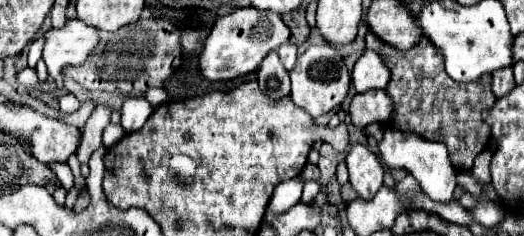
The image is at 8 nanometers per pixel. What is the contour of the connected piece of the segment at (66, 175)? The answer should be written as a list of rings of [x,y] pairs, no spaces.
[[[62,163],[62,165],[48,165],[48,167],[56,173],[58,181],[62,183],[62,187],[66,187],[66,189],[70,191],[72,185],[74,185],[74,177],[72,177],[72,171],[70,171],[68,163]]]

